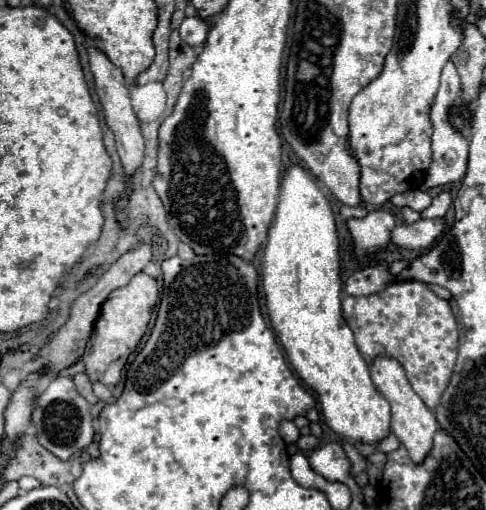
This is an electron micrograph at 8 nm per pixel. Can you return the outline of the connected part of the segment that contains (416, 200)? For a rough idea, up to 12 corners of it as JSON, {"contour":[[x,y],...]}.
{"contour":[[420,189],[394,195],[396,207],[424,211],[432,197]]}

